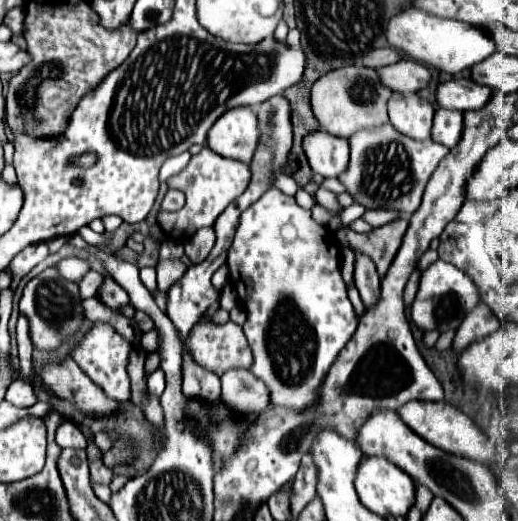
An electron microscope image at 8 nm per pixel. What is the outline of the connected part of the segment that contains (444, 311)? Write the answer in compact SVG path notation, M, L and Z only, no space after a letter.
M438 259L426 271L422 271L420 287L418 287L416 299L410 307L410 317L416 323L416 327L422 331L446 333L450 329L456 329L462 323L462 319L478 303L480 303L480 295L476 291L476 285L472 283L472 279L468 275L464 275L464 271L460 271L452 263L444 263L442 259Z

